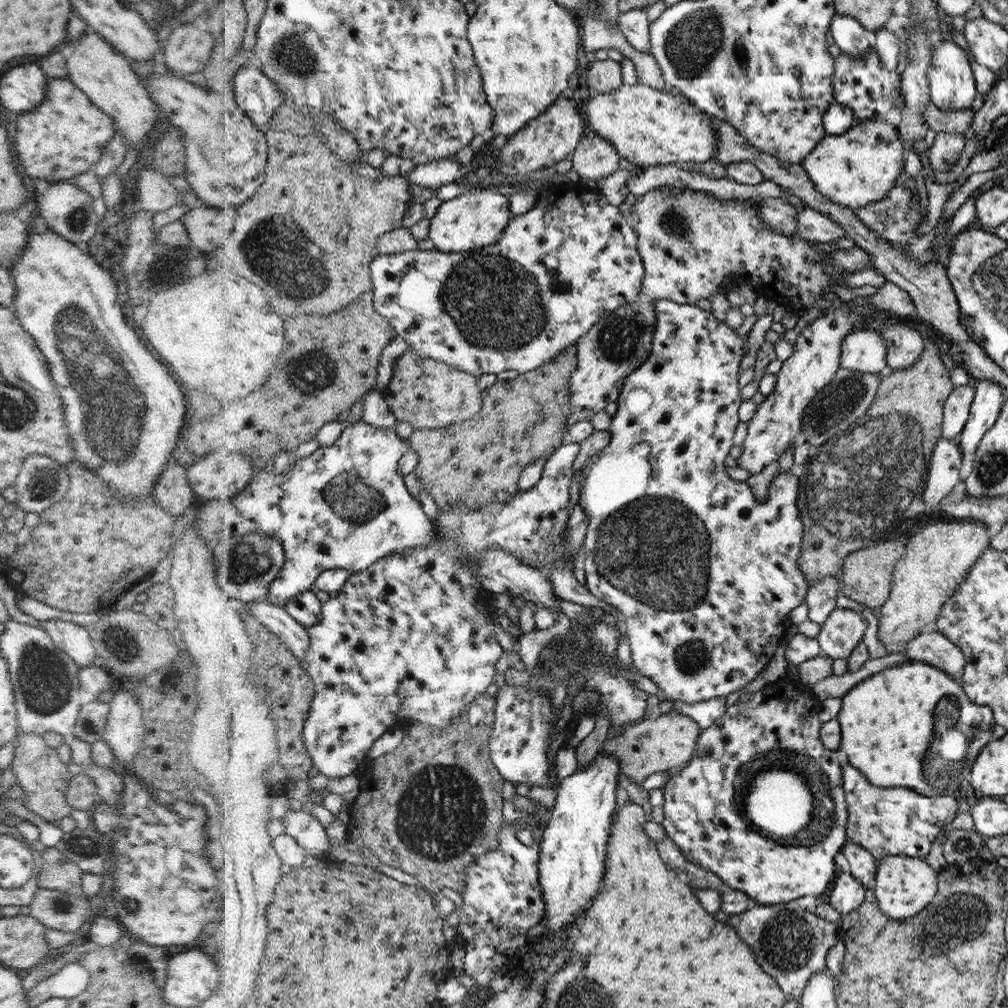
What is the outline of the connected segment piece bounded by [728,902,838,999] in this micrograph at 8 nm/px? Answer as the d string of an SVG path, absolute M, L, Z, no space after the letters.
M796 902L757 904L748 911L730 915L728 926L734 926L740 932L740 938L744 938L744 942L748 942L752 950L756 950L755 958L760 962L760 966L764 966L764 970L768 970L768 974L772 974L772 978L780 982L783 991L794 999L799 998L806 990L814 974L826 970L826 952L838 942L838 924L806 911Z

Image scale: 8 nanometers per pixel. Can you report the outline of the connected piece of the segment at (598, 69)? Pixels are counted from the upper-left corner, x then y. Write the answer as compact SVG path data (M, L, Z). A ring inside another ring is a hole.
M601 55L591 63L587 82L592 92L609 93L620 88L623 85L621 64Z

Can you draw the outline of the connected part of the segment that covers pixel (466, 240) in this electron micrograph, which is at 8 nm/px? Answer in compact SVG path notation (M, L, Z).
M490 189L475 190L459 198L443 202L431 220L431 239L444 253L472 252L496 244L511 223L512 214L506 196Z

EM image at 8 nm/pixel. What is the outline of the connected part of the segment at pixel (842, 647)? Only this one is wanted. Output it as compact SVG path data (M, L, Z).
M836 607L816 636L822 654L833 659L849 658L864 638L866 626L868 622L862 613Z

